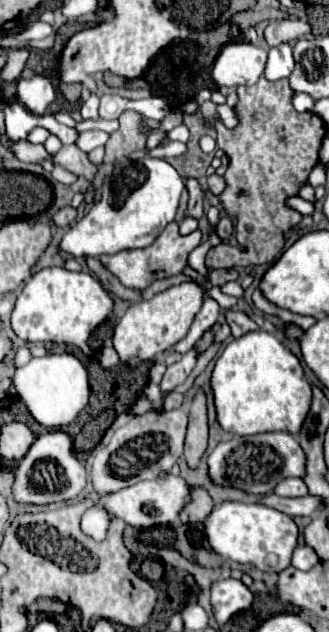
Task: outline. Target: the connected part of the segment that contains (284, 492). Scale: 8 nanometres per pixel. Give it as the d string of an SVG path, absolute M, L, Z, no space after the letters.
M287 477L287 479L283 479L283 481L275 487L275 493L281 495L281 497L303 497L303 495L307 495L303 479L297 479L297 477Z

